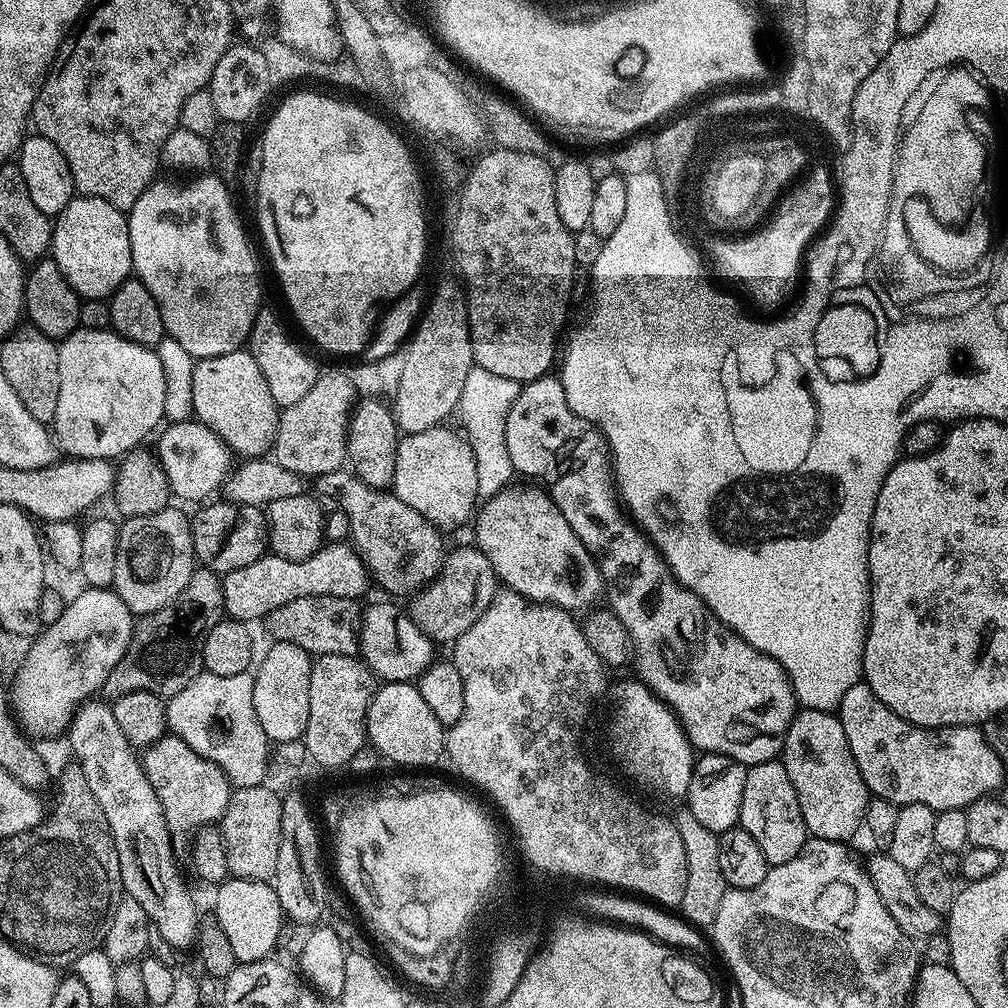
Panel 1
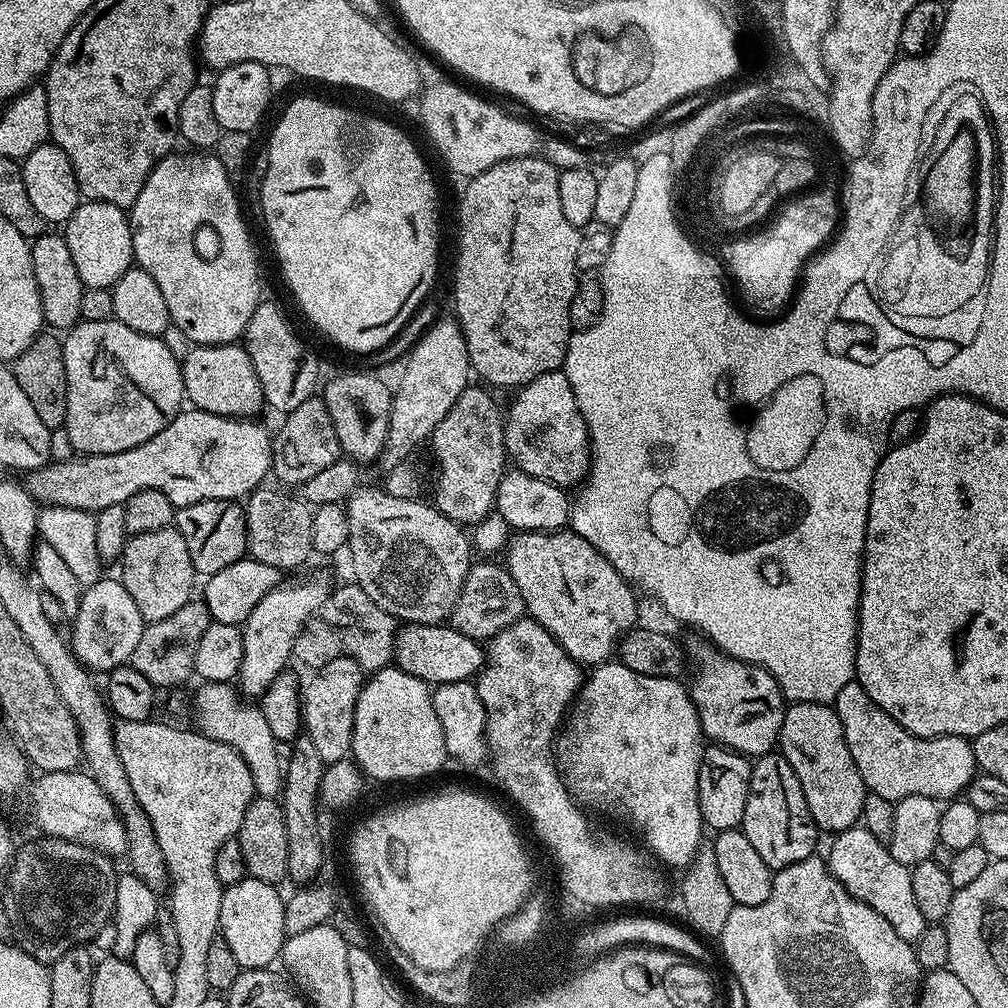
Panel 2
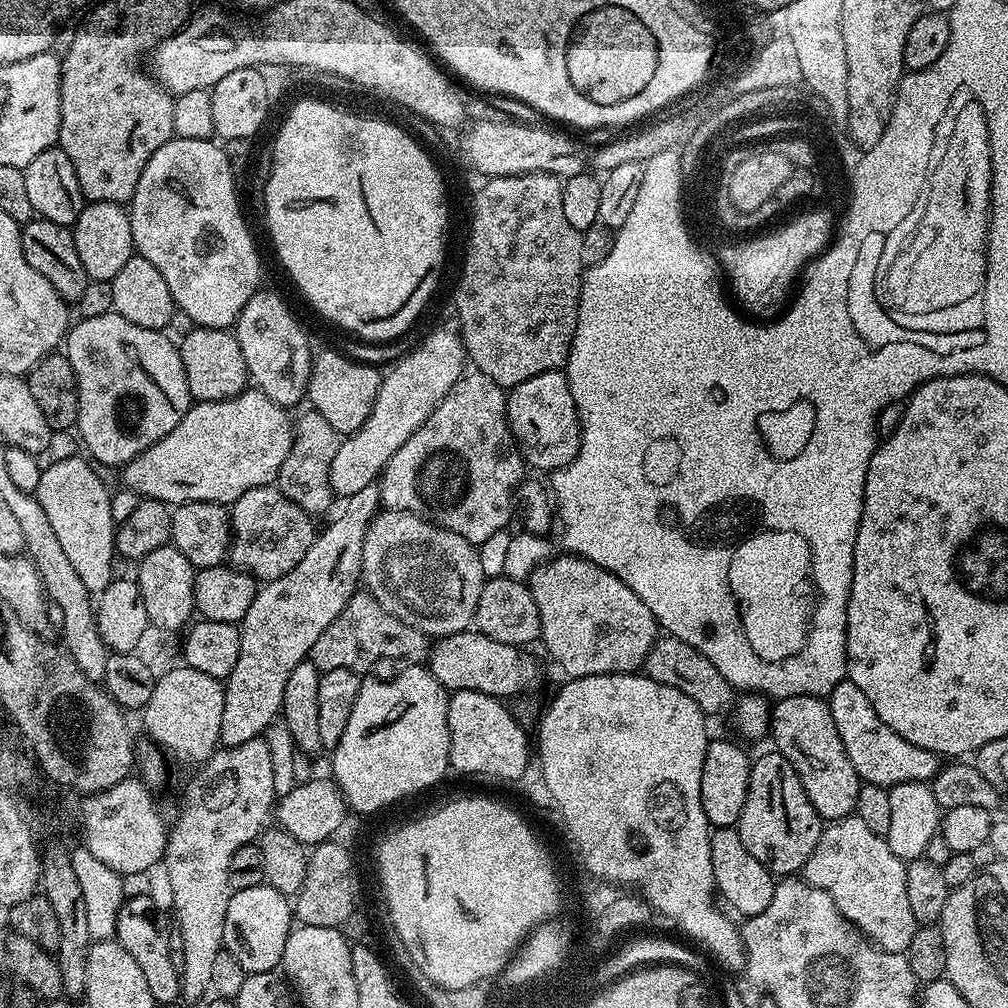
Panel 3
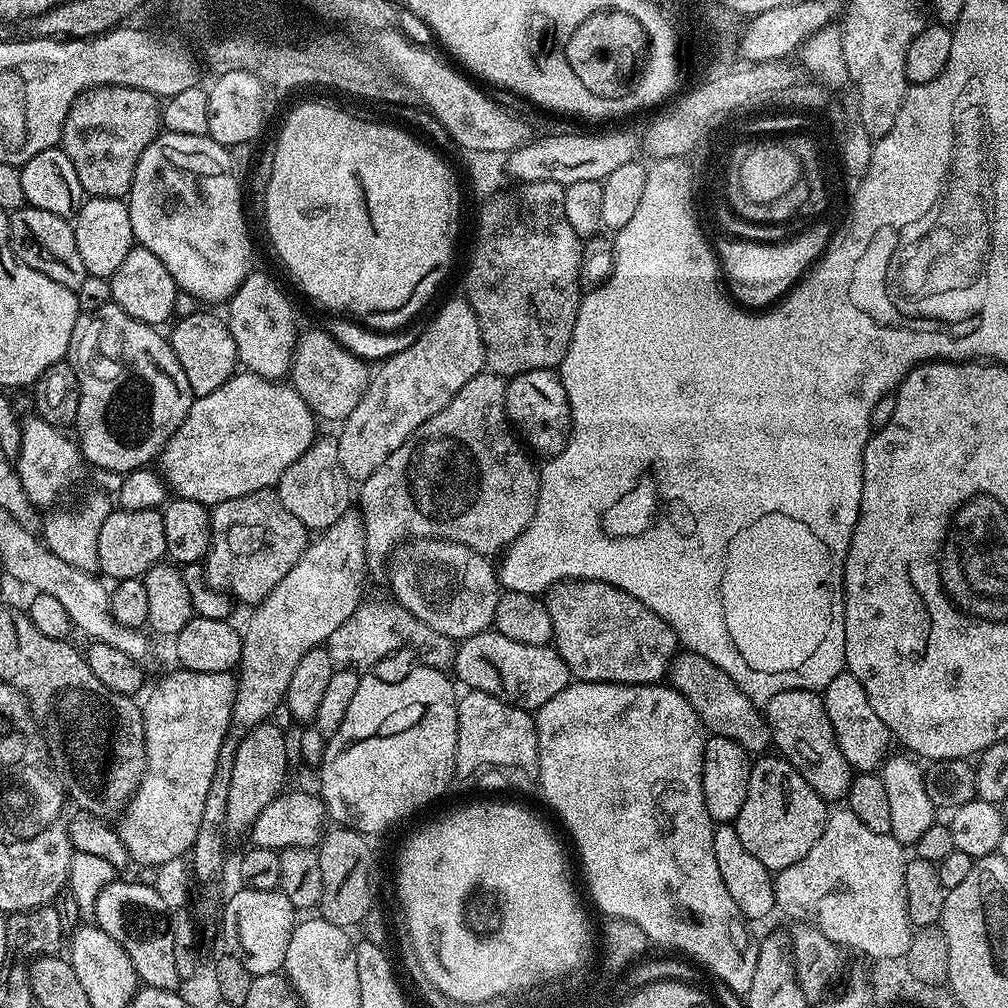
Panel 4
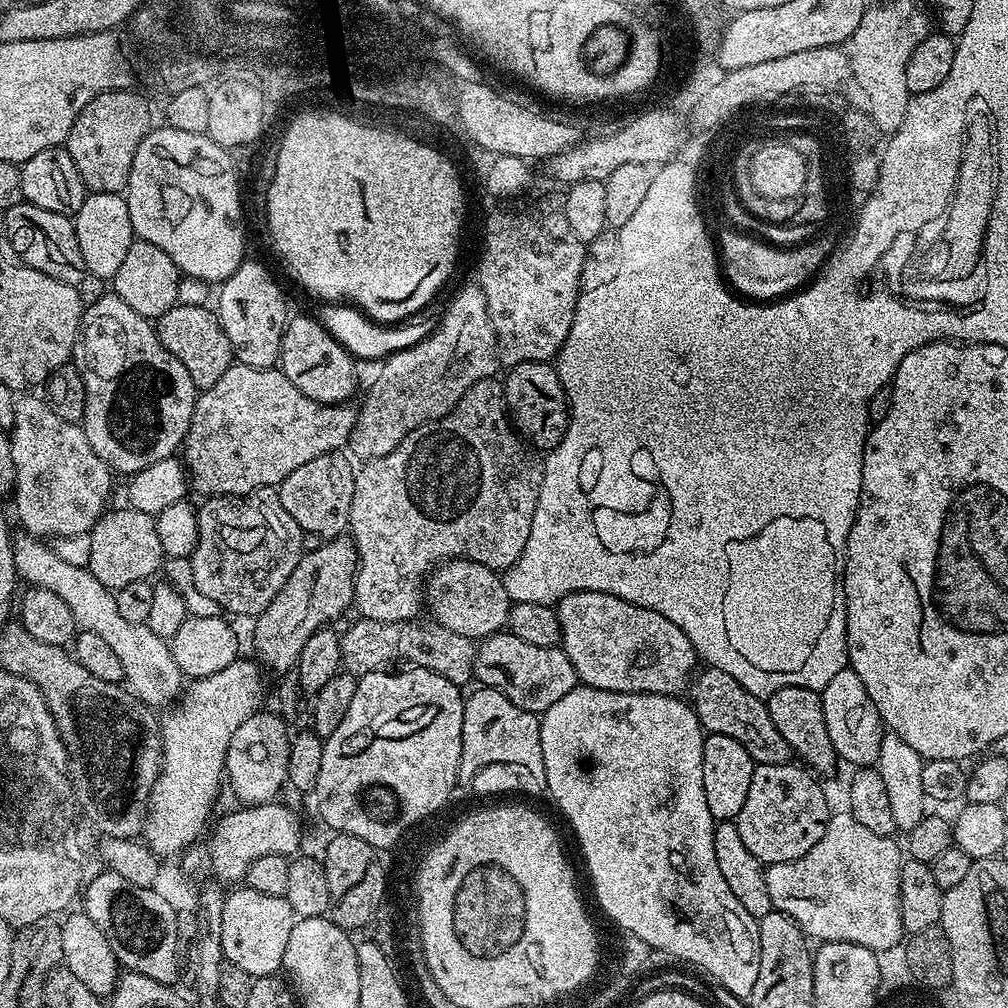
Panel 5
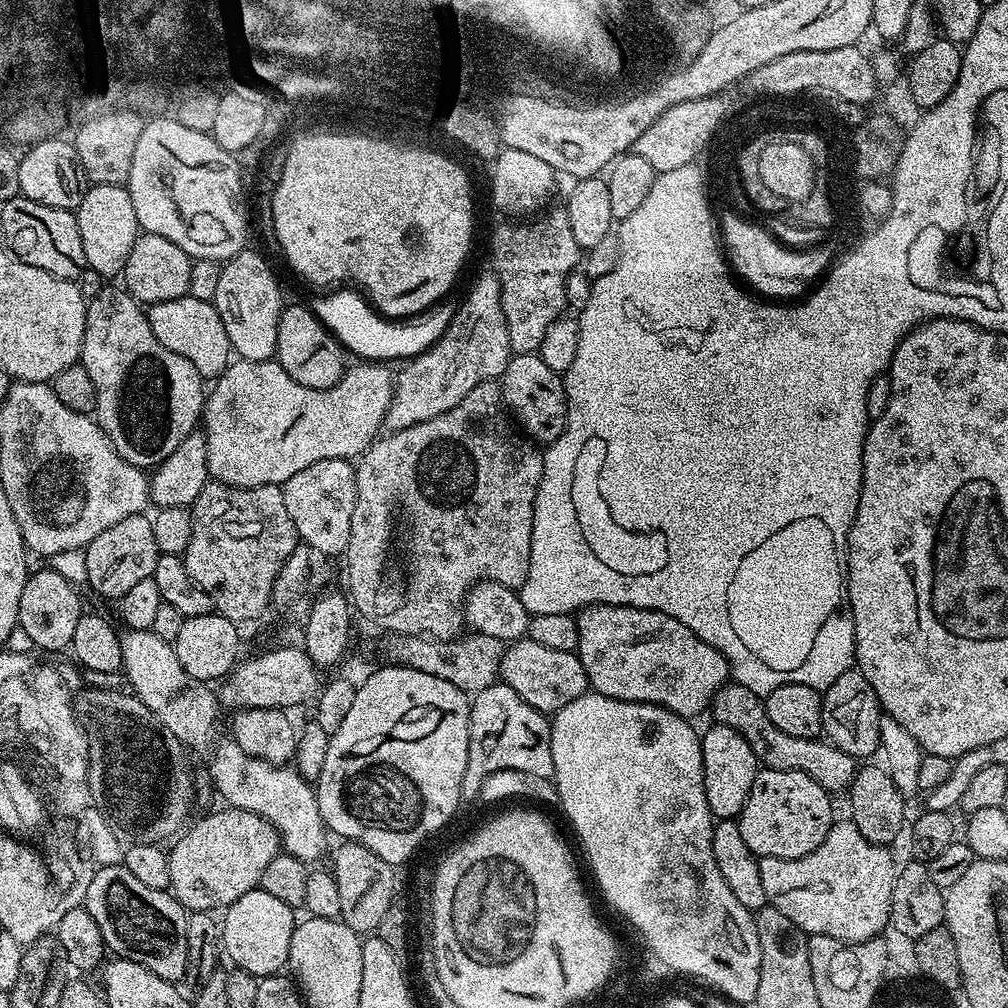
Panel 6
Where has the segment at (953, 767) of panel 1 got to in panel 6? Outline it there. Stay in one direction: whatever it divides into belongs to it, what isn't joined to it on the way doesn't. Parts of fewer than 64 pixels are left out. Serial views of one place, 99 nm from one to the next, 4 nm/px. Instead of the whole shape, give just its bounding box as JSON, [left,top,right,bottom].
[822,670,882,758]

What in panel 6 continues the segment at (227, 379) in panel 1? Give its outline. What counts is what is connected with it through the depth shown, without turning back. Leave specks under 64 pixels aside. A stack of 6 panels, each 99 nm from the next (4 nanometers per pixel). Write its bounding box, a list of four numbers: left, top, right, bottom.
[147,295,234,382]

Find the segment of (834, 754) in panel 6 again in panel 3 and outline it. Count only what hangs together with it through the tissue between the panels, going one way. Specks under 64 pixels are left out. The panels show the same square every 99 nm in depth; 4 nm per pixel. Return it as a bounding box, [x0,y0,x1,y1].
[643,634,734,718]

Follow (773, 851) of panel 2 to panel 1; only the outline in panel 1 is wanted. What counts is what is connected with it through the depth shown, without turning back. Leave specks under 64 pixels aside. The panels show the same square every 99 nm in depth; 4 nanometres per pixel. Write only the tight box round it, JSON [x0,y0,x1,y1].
[739,759,810,865]

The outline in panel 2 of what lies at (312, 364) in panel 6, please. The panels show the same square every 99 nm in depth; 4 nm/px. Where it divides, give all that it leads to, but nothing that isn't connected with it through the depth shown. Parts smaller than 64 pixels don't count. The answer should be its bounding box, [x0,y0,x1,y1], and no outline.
[322,372,393,462]

